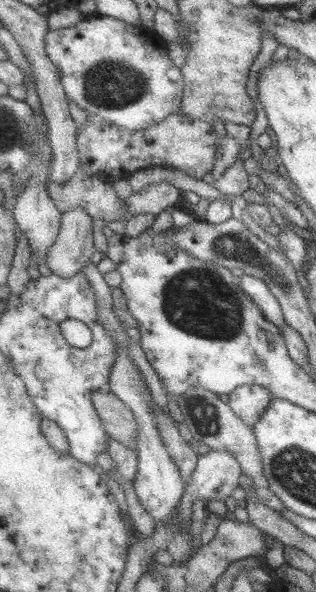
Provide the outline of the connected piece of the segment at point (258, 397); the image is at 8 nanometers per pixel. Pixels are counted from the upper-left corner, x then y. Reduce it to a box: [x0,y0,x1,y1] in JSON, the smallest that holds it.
[227,385,272,428]

